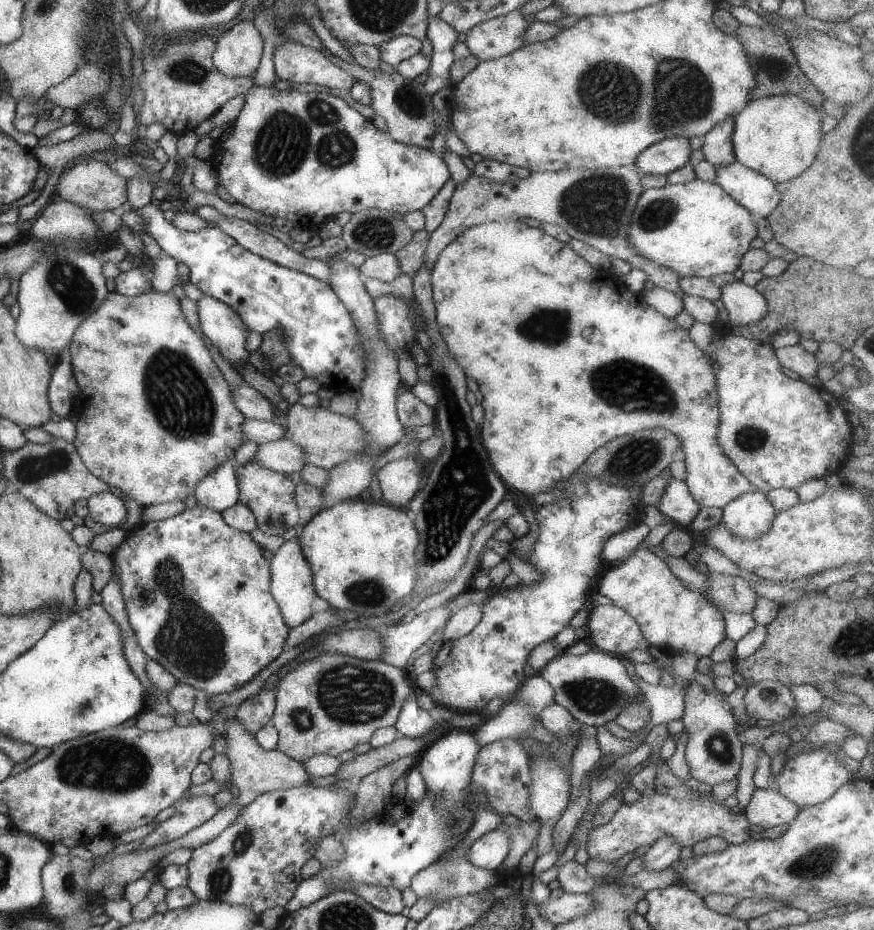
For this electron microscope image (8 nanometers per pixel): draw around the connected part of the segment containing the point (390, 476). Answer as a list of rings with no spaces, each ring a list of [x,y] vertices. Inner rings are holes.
[[[400,458],[384,464],[376,472],[376,478],[382,489],[382,501],[406,509],[410,500],[419,492],[422,468],[421,458]]]

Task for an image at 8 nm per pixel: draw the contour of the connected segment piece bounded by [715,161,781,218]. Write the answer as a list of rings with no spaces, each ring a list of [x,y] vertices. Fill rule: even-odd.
[[[737,161],[730,166],[716,167],[716,183],[738,202],[743,208],[750,212],[753,218],[767,218],[781,202],[781,195],[775,188],[775,183],[762,174],[751,169],[742,167]]]

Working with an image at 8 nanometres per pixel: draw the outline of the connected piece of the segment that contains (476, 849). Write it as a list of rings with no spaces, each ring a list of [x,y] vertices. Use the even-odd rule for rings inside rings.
[[[505,826],[480,836],[467,851],[467,860],[480,869],[497,872],[509,854],[509,839]]]

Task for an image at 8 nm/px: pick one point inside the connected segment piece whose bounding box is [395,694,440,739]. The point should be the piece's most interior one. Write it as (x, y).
(413, 722)

